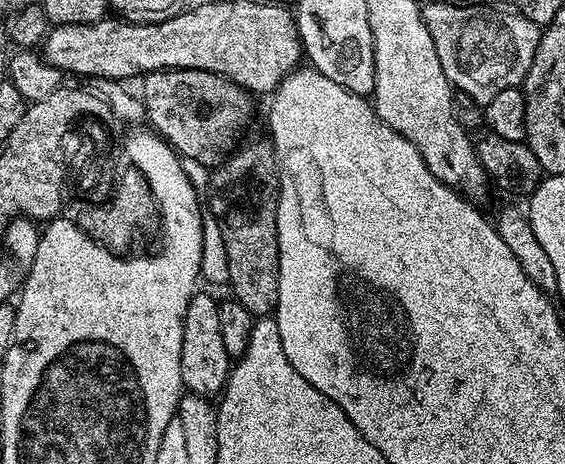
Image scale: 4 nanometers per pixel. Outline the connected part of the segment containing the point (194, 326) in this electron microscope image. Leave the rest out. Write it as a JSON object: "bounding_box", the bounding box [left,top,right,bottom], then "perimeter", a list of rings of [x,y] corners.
{"bounding_box":[181,289,233,397],"perimeter":[[[203,289],[196,290],[189,301],[189,309],[185,309],[185,325],[183,326],[183,340],[181,341],[181,377],[184,388],[190,394],[204,397],[218,396],[227,385],[227,376],[231,374],[233,366],[232,356],[225,353],[225,341],[221,338],[221,320],[217,317],[220,300],[206,295]]]}

